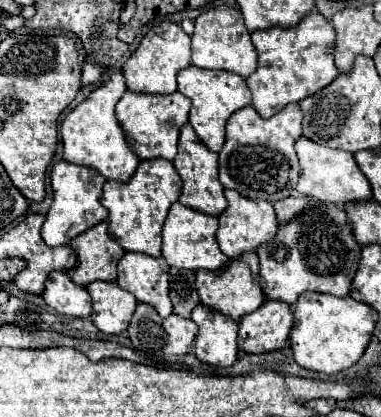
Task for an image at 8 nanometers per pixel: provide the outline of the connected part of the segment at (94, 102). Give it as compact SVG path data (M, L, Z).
M113 72L105 84L101 84L95 92L91 92L91 96L83 104L79 104L75 110L71 110L71 114L67 114L63 118L61 140L63 140L63 160L65 162L93 168L107 180L129 182L129 178L133 176L133 172L139 164L139 158L129 148L129 142L115 118L115 106L125 90L127 90L127 86L125 86L123 74Z

